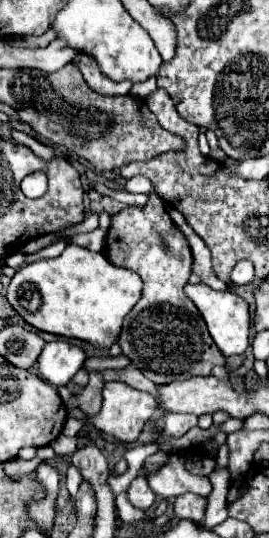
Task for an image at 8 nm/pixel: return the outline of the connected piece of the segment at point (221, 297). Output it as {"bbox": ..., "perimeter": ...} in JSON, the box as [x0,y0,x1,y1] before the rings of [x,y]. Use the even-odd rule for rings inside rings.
{"bbox":[184,284,250,356],"perimeter":[[[186,284],[184,286],[186,296],[196,304],[196,308],[200,310],[210,336],[214,338],[216,346],[220,348],[220,352],[224,356],[236,356],[242,354],[248,348],[248,330],[250,330],[250,314],[248,314],[248,304],[234,292],[224,290],[224,292],[216,292],[210,290],[210,286],[206,284]]]}

